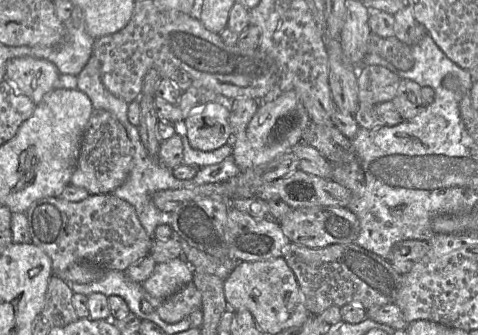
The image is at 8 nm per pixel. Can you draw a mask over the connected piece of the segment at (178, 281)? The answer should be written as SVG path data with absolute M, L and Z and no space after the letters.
M178 257L156 264L153 273L142 286L151 296L166 299L191 282L193 272L188 262Z

